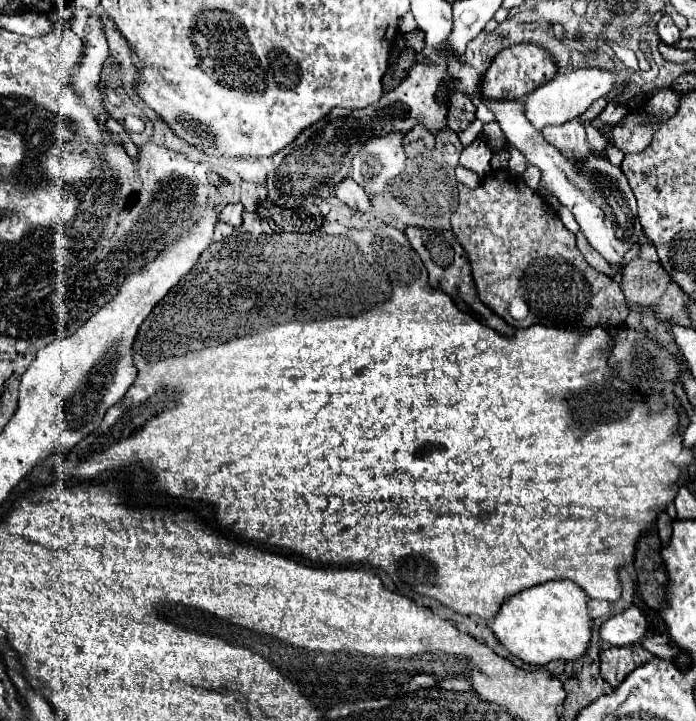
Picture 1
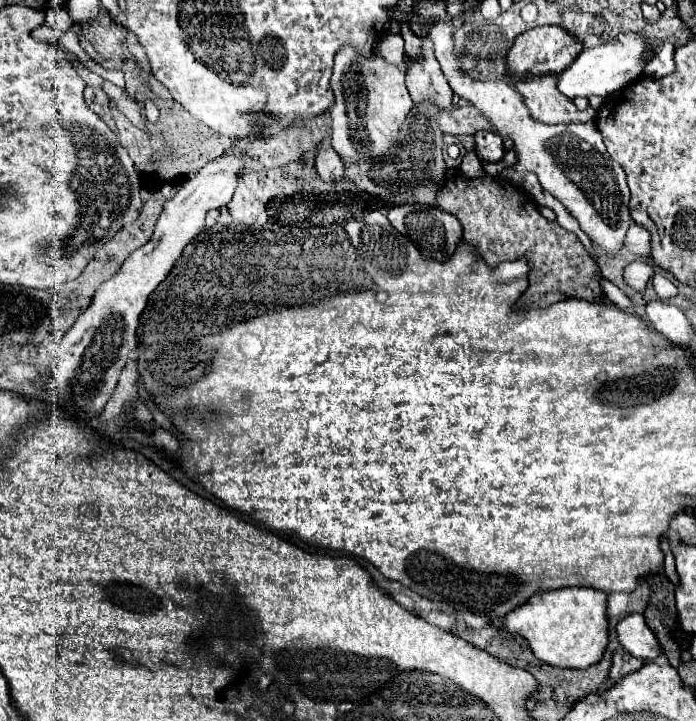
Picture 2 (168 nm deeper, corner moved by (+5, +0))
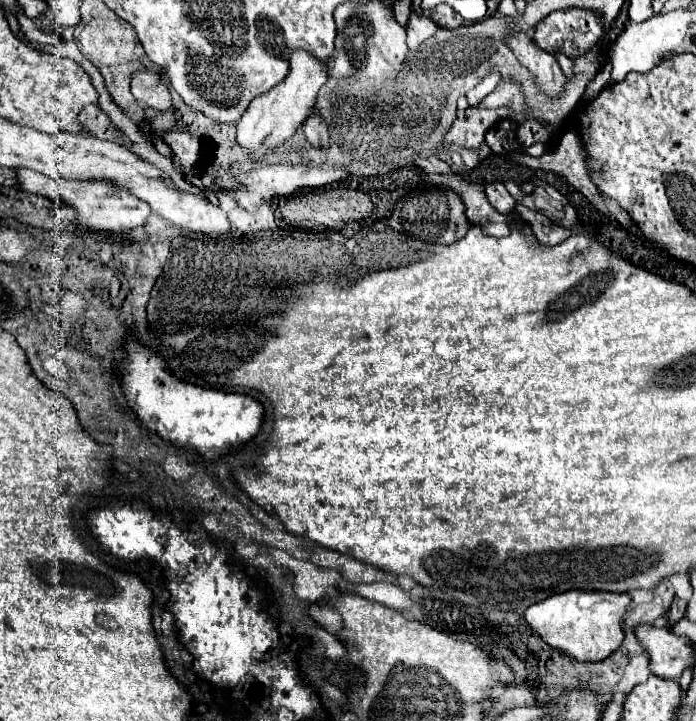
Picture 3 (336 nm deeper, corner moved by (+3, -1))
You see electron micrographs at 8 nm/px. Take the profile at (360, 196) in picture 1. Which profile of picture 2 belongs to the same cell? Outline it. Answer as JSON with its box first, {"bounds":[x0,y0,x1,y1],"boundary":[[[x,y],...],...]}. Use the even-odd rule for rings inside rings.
{"bounds":[315,145,345,183],"boundary":[[[319,145],[315,169],[325,183],[337,183],[345,177],[345,165],[343,165],[341,157],[327,145]]]}

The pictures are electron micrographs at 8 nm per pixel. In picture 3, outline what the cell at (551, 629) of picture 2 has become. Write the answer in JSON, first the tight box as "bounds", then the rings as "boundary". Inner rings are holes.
{"bounds":[525,590,631,662],"boundary":[[[569,590],[569,592],[561,592],[555,594],[543,602],[537,602],[535,606],[529,606],[525,610],[525,620],[527,624],[553,648],[569,654],[571,658],[579,660],[579,662],[597,662],[607,658],[611,652],[615,652],[621,642],[623,642],[623,616],[627,612],[631,604],[631,596],[627,592],[619,594],[619,592],[605,592],[605,590]]]}

